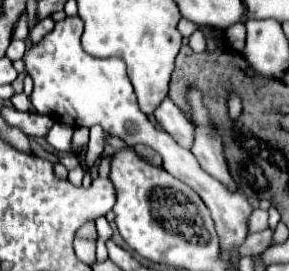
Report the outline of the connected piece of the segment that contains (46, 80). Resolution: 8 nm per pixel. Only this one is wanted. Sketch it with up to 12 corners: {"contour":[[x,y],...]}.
{"contour":[[57,21],[25,55],[37,113],[149,145],[237,251],[253,207],[139,107],[125,63]]}

